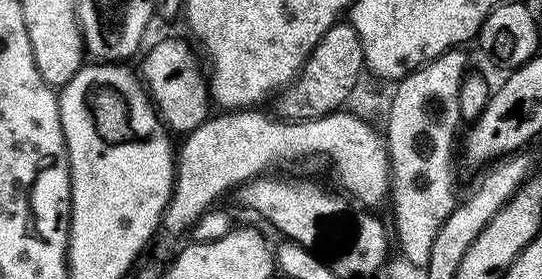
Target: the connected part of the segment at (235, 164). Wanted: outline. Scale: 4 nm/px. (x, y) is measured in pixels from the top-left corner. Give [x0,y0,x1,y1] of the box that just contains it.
[163,108,392,234]

